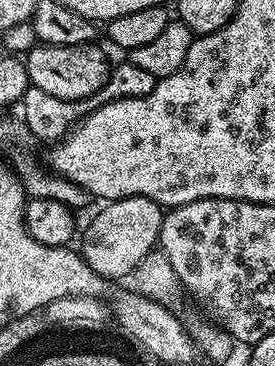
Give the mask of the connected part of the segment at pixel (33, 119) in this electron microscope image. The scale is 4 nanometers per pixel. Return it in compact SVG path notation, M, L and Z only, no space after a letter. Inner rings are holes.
M122 62L121 65L114 67L109 73L107 82L95 94L87 98L78 100L64 100L63 98L54 98L52 94L47 94L44 90L35 87L29 87L27 94L23 94L20 107L25 108L23 119L25 125L29 128L30 137L34 141L49 140L56 142L64 138L71 129L80 124L83 117L91 114L101 104L106 104L112 100L122 100L124 96L146 96L155 90L158 77L147 74L147 70L142 70L140 66L128 62Z

